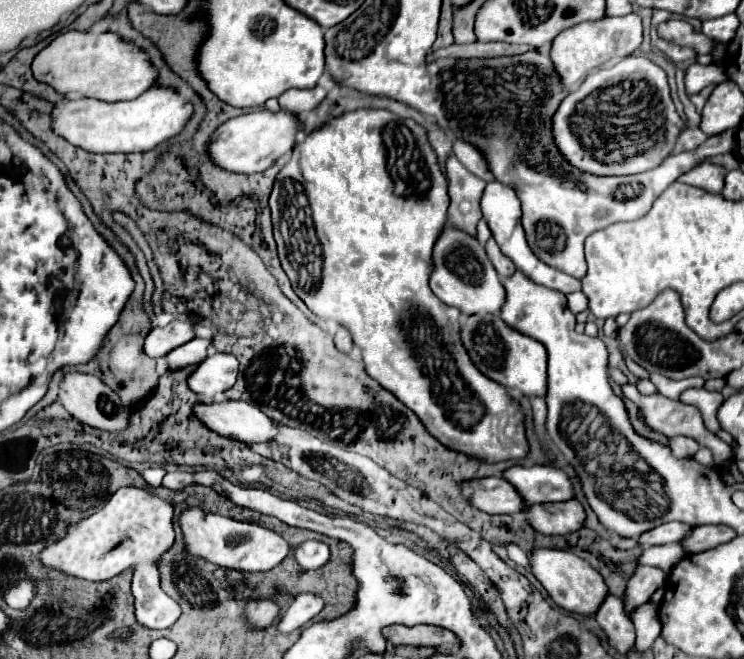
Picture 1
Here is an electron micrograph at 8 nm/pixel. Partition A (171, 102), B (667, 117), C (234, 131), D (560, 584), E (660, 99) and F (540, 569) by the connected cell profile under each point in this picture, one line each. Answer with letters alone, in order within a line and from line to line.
A
B E
C
D F

